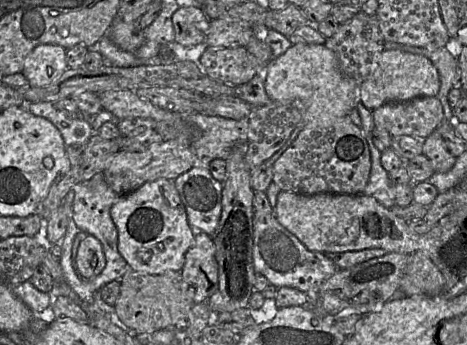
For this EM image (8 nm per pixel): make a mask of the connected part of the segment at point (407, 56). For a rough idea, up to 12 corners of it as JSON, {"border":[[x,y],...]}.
{"border":[[401,50],[375,56],[359,85],[373,111],[389,102],[436,97],[429,59]]}

